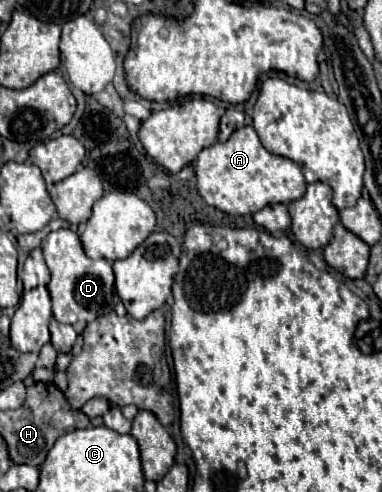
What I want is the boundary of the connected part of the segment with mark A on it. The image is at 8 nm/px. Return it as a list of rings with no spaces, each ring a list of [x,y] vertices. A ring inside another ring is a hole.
[[[242,127],[226,143],[214,143],[202,149],[196,159],[196,179],[202,199],[228,215],[252,215],[266,205],[292,203],[306,191],[300,167],[290,159],[268,153],[254,127]]]

